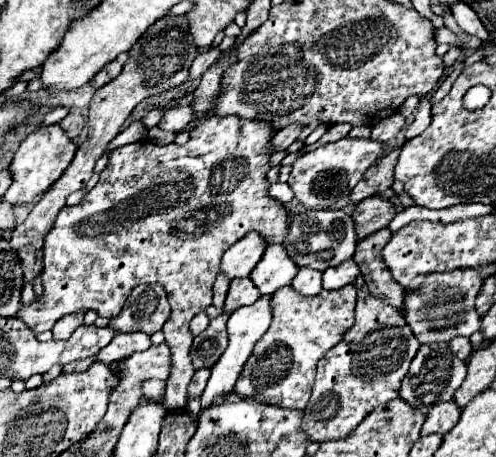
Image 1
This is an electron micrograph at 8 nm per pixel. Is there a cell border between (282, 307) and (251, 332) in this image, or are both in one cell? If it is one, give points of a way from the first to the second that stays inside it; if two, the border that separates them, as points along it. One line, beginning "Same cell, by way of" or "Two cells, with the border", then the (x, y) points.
Two cells, with the border (234, 389), (244, 365), (251, 357), (253, 348), (258, 344), (261, 336), (271, 327), (271, 322), (273, 321), (273, 295)

